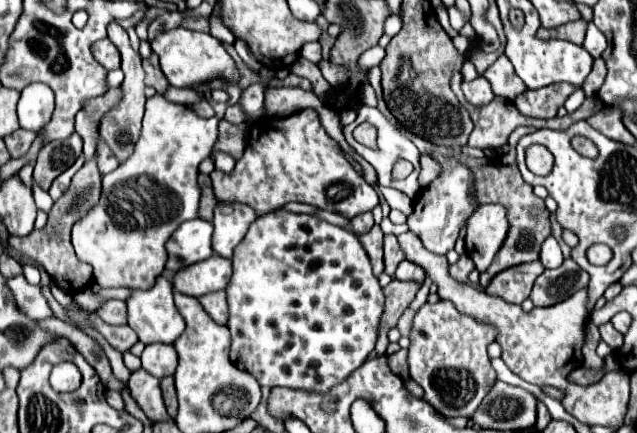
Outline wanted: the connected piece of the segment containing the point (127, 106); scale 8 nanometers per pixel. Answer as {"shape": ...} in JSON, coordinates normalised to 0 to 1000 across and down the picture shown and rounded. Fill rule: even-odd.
{"shape":[[[179,48],[176,58],[170,58],[170,90],[185,109],[188,127],[192,127],[192,164],[195,164],[195,192],[192,192],[192,224],[182,238],[179,252],[173,252],[163,275],[157,279],[157,316],[166,335],[173,335],[173,344],[185,358],[185,363],[201,363],[210,344],[210,330],[220,316],[220,293],[223,293],[223,266],[226,266],[226,159],[223,159],[223,132],[207,118],[204,99],[201,99],[201,76]]]}

